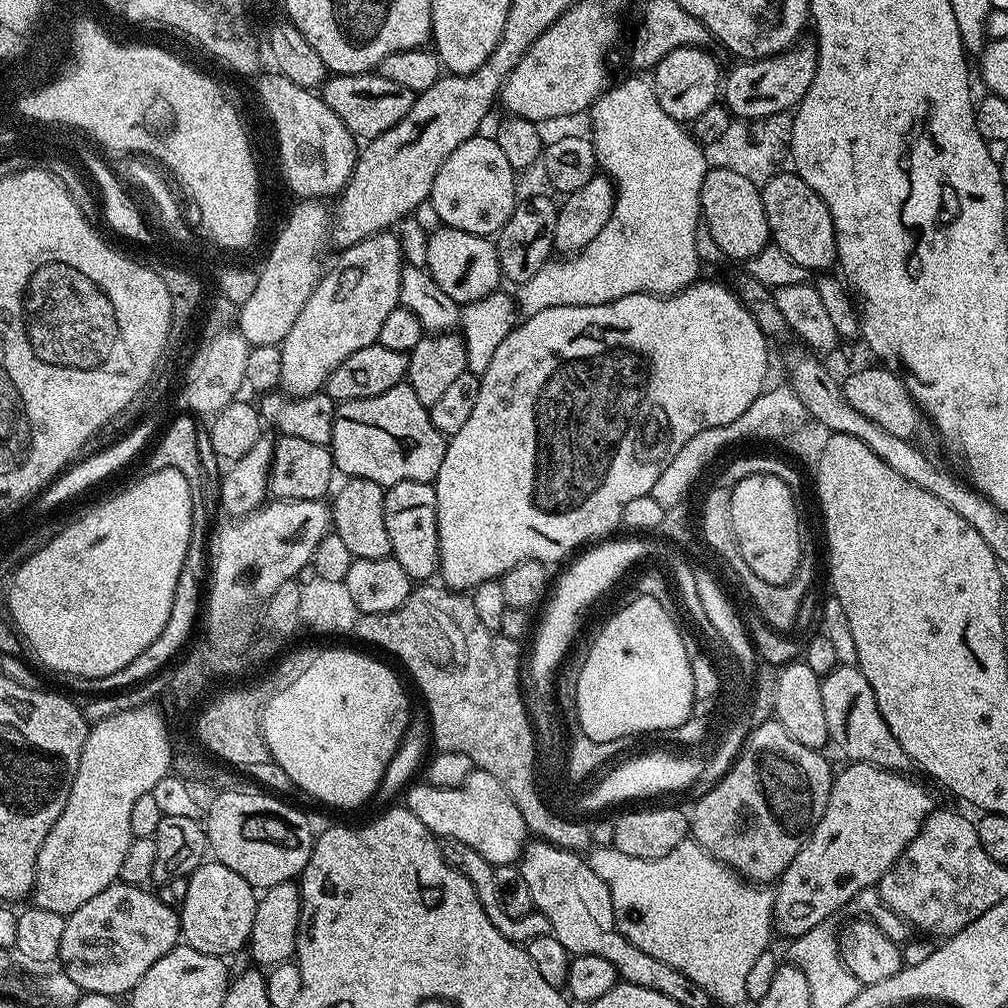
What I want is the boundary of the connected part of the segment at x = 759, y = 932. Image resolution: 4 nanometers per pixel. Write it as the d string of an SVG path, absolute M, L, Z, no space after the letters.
M611 846L593 847L587 853L586 859L590 870L594 870L594 874L598 874L598 878L602 878L602 882L606 882L608 888L612 891L612 905L616 915L617 928L625 938L630 942L634 942L634 946L638 946L638 950L646 950L646 954L650 954L650 958L658 958L660 961L666 962L666 966L674 966L674 970L682 970L682 974L686 974L686 978L690 978L690 982L698 982L698 986L702 986L702 990L706 990L706 994L715 1003L717 1000L720 1004L740 1004L748 1000L746 977L750 969L754 967L754 961L763 952L769 951L771 944L768 943L772 940L772 932L774 933L774 921L772 918L773 893L767 887L751 880L745 880L739 872L734 871L732 868L727 868L725 864L715 860L706 849L702 850L702 854L694 852L694 870L698 868L698 874L694 874L694 876L680 876L680 862L658 862L656 860L647 860L646 858L630 858L628 854L622 854L622 850Z

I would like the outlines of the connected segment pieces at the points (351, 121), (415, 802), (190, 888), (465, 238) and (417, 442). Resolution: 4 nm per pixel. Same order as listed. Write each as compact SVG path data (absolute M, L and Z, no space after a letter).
M366 71L358 76L329 75L322 85L322 97L356 138L364 136L369 141L406 118L414 93L406 90L406 86L398 86L398 82L390 82L390 78Z
M473 770L460 788L439 788L426 782L419 783L413 783L407 789L406 807L437 838L466 842L466 846L474 846L474 850L494 866L519 861L530 833L518 806L514 806L514 798L510 798L494 774Z
M218 862L199 864L188 877L186 898L178 908L183 943L202 954L228 958L231 952L243 949L248 943L257 899L257 889L252 888L242 874L234 874L230 866Z
M441 226L437 232L429 235L426 258L429 275L442 288L443 293L448 294L459 306L486 298L486 294L501 287L500 259L495 243L487 236L475 236Z
M407 382L390 386L386 394L374 398L346 400L337 407L332 431L332 461L344 478L357 476L378 482L385 489L398 482L432 484L442 466L448 440L430 422L429 408L418 402L418 394Z

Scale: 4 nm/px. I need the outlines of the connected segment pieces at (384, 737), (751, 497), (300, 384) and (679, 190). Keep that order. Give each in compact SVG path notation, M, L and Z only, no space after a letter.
M332 648L329 652L320 650L314 662L290 686L286 689L275 689L272 694L273 696L269 700L267 697L263 705L260 728L264 731L271 759L275 760L278 766L282 766L286 774L290 774L293 785L297 789L301 788L306 795L313 796L314 799L321 800L322 803L329 804L332 808L356 808L359 804L366 803L368 799L371 801L379 789L387 764L394 758L395 751L399 748L400 739L403 738L410 719L408 696L404 693L399 678L382 661L375 660L372 656L363 656L360 652L347 652L344 648Z
M750 474L750 478L742 478L730 489L730 522L732 533L736 539L736 548L742 554L746 566L762 582L771 584L788 584L790 578L799 570L802 557L800 557L800 512L796 509L797 493L782 482L782 478L774 478L774 474Z
M382 231L343 249L339 255L340 265L321 276L306 306L302 306L298 322L290 326L290 334L278 345L282 354L279 387L289 397L321 391L332 371L350 354L377 343L382 322L400 303L399 280L405 263L395 231Z
M632 75L636 76L622 81L621 84L613 83L598 97L590 109L590 117L592 116L590 139L593 146L596 147L597 165L611 177L616 185L616 201L614 202L614 210L610 214L610 222L606 222L606 226L602 226L602 231L594 237L594 242L590 242L590 246L586 246L571 258L549 259L548 263L542 266L542 270L538 270L538 274L534 274L534 278L530 278L530 282L519 285L515 289L516 306L521 317L527 318L542 310L550 310L554 306L602 306L606 302L614 302L618 298L626 298L630 294L672 296L675 292L682 292L701 279L700 252L696 249L696 231L701 231L702 228L700 195L702 194L702 182L709 170L705 149L696 143L696 137L690 134L687 127L682 126L681 121L670 118L670 114L666 114L666 110L662 110L662 106L658 106L658 98L651 79L644 77L643 80L640 77L643 75Z

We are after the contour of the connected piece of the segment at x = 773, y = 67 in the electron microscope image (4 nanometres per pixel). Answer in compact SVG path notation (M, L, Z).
M801 39L788 51L779 52L777 56L745 60L737 63L737 68L729 72L727 69L722 80L722 103L737 121L760 121L770 115L795 109L806 90L810 90L810 82L814 82L818 66L817 45L809 40Z

